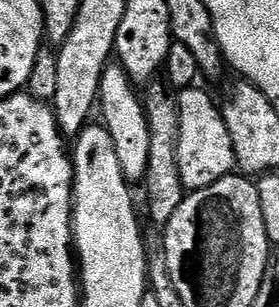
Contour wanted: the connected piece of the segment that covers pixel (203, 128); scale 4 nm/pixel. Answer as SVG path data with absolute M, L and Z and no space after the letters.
M194 85L184 88L177 95L177 108L179 109L179 145L177 156L179 157L179 177L183 181L186 192L198 191L207 185L215 185L227 174L234 170L237 158L231 145L231 133L227 133L227 125L221 116L221 107L205 91L200 91L200 86Z

